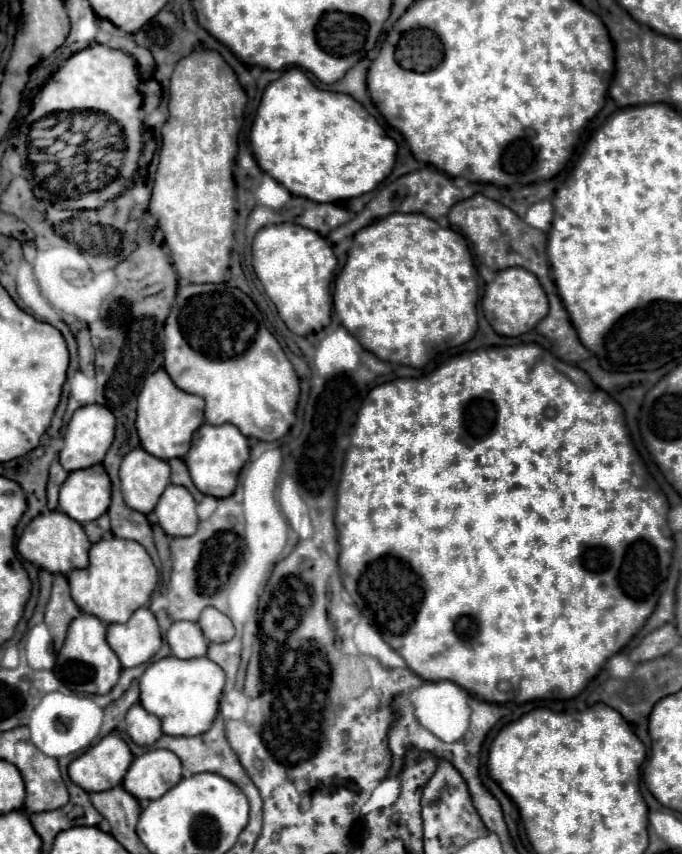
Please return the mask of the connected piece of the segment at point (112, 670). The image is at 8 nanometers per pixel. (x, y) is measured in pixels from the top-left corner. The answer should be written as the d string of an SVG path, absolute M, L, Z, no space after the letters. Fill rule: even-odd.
M88 613L76 617L76 621L72 621L72 625L68 627L66 641L56 657L56 667L54 667L56 677L74 693L104 695L118 683L120 671L122 665L106 641L106 625L98 617Z

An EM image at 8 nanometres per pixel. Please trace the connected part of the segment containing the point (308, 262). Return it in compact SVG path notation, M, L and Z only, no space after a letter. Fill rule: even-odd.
M280 223L264 227L252 241L252 265L266 287L268 297L274 301L278 315L298 335L310 335L330 325L332 297L324 295L324 287L332 285L338 259L332 245L316 231L294 223Z

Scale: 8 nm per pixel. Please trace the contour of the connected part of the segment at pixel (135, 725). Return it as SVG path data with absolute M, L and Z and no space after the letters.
M140 703L132 705L126 715L126 733L130 739L138 745L154 745L162 737L162 725L160 719L152 713L148 713Z

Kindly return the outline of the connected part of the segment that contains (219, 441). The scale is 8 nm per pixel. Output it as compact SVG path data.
M204 423L198 431L196 437L192 439L192 447L186 455L186 465L190 471L190 477L194 485L204 493L212 497L230 497L236 487L238 473L242 465L248 461L248 439L240 433L240 429L232 423L224 425L210 425Z

